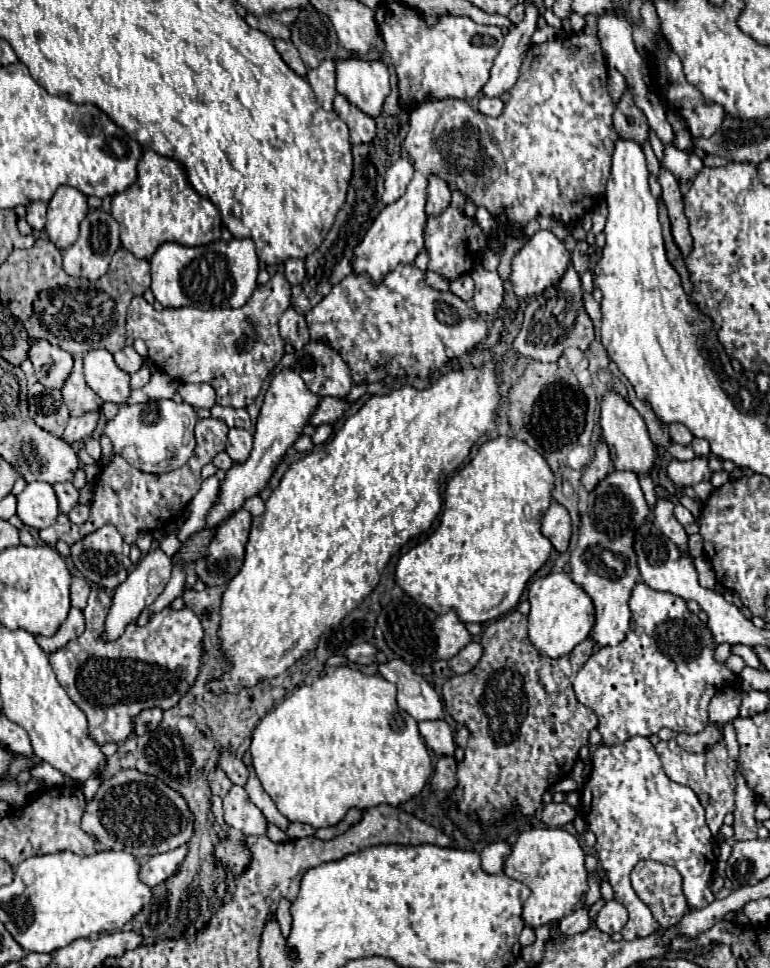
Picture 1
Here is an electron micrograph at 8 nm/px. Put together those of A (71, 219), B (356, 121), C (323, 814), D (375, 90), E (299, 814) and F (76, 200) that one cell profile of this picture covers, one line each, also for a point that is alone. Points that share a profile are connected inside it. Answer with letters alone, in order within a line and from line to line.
A F
B
C E
D

